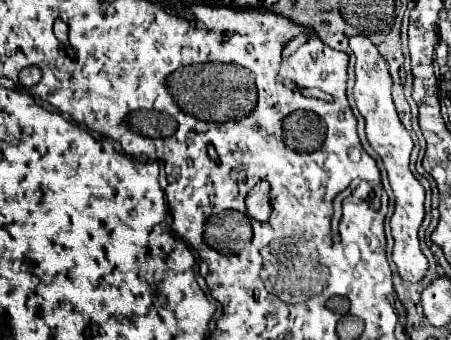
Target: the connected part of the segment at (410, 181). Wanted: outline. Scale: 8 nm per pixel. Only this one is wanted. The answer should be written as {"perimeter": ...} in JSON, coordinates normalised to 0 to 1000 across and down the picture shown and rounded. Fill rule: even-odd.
{"perimeter":[[[807,103],[776,115],[776,144],[789,168],[789,250],[785,250],[785,291],[794,326],[812,350],[812,403],[825,426],[825,438],[847,462],[851,491],[860,503],[860,526],[878,579],[878,621],[865,644],[869,662],[869,697],[874,697],[874,738],[869,762],[882,785],[882,803],[900,826],[931,826],[949,791],[949,768],[931,732],[927,709],[927,674],[940,644],[940,550],[909,503],[909,450],[918,432],[918,415],[900,374],[887,362],[878,315],[865,285],[865,250],[869,232],[860,221],[860,185],[838,156],[838,144],[825,132],[825,121]]]}

